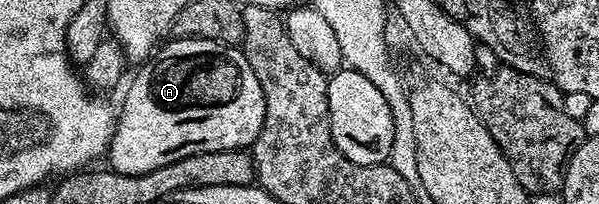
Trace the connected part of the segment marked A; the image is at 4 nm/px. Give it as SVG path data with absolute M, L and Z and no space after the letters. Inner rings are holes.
M174 37L172 41L166 41L156 53L136 67L137 75L125 94L121 110L119 106L107 151L108 165L117 174L146 174L187 156L249 148L263 128L263 88L259 88L259 80L255 72L251 72L244 50L206 38Z

